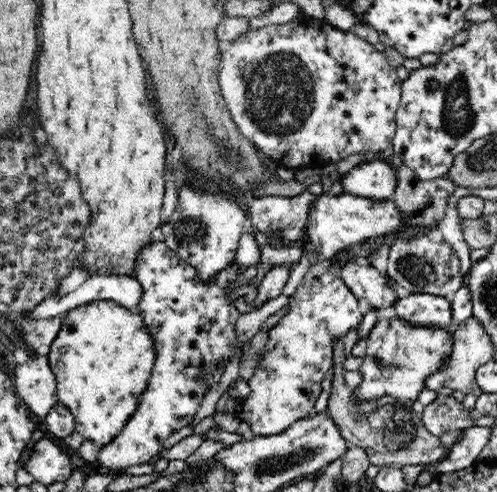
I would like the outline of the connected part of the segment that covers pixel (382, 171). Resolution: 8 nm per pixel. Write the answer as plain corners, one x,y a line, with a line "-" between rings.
362,161
340,177
343,194
372,200
390,199
397,185
393,162

